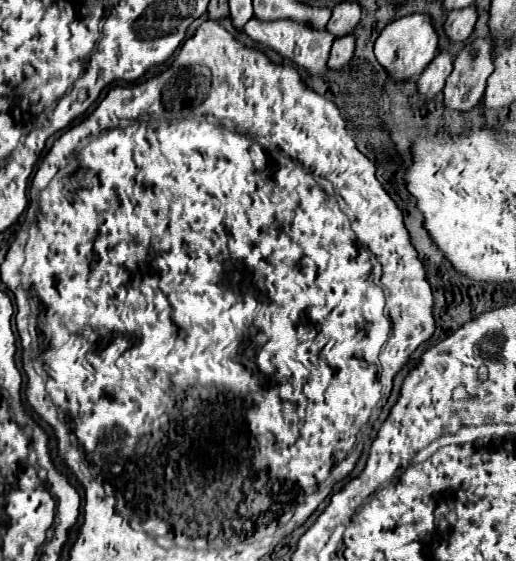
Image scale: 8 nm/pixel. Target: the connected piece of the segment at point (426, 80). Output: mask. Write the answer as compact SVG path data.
M444 51L438 53L430 65L424 69L424 73L418 77L416 81L416 91L424 97L424 99L432 99L436 93L442 91L446 77L452 71L452 57Z

